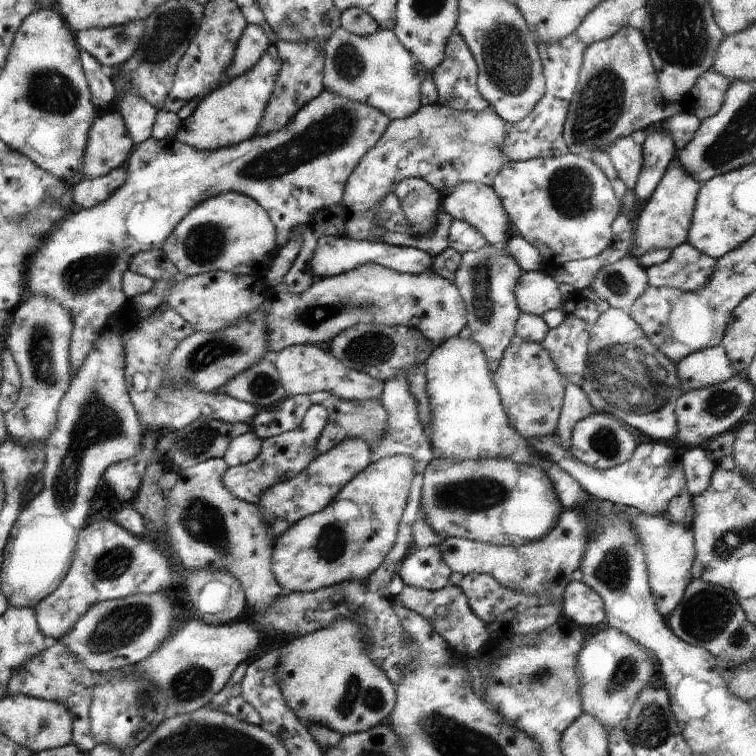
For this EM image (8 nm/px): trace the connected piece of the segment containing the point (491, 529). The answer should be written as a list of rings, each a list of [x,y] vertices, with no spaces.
[[[481,458],[481,459],[466,459],[463,461],[455,461],[454,459],[432,459],[428,464],[426,470],[423,472],[423,485],[421,488],[421,497],[419,502],[419,512],[424,519],[428,522],[432,530],[445,539],[446,537],[460,537],[463,539],[470,539],[480,541],[481,543],[490,543],[495,545],[514,545],[515,547],[543,539],[546,535],[550,535],[555,530],[561,515],[564,512],[563,504],[560,496],[557,495],[557,490],[553,485],[551,476],[547,473],[544,467],[538,463],[515,463],[507,458]]]

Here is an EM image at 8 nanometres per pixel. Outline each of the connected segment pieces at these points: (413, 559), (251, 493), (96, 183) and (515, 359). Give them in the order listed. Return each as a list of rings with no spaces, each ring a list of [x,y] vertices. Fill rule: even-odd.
[[[416,547],[415,552],[401,562],[397,573],[405,585],[435,591],[449,584],[452,572],[438,548]]]
[[[315,404],[308,410],[300,427],[262,440],[262,454],[258,458],[251,460],[250,463],[228,467],[223,476],[224,486],[227,486],[227,489],[240,500],[258,504],[264,492],[268,492],[268,489],[274,487],[275,484],[297,475],[308,466],[310,447],[317,444],[317,438],[326,426],[328,417],[328,411],[322,405]]]
[[[117,168],[97,179],[82,178],[75,184],[73,190],[76,208],[89,209],[104,203],[117,188],[123,186],[126,180],[127,170],[125,168]]]
[[[516,335],[516,340],[511,340],[511,343],[512,348],[508,348],[508,356],[503,356],[504,364],[499,364],[500,368],[492,373],[492,380],[498,389],[504,412],[518,434],[528,442],[533,438],[554,434],[557,432],[556,422],[559,422],[560,410],[563,410],[564,376],[557,369],[556,360],[553,360],[541,343],[525,341],[518,335]]]

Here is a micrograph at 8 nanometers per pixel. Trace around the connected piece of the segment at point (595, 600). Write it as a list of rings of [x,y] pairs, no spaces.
[[[583,580],[568,583],[562,610],[578,626],[598,626],[604,620],[603,597]]]

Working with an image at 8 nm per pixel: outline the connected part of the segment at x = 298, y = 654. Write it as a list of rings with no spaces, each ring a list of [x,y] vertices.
[[[338,621],[320,630],[300,635],[279,650],[278,683],[282,687],[283,699],[286,701],[288,708],[291,708],[302,722],[318,723],[319,725],[327,726],[328,728],[335,729],[335,731],[339,732],[342,736],[360,734],[364,731],[370,731],[371,728],[378,727],[382,723],[387,723],[388,718],[391,716],[392,708],[395,708],[396,699],[398,699],[398,696],[396,696],[395,682],[390,680],[387,673],[385,673],[367,653],[365,636],[365,629],[358,626],[358,624],[352,621]]]

